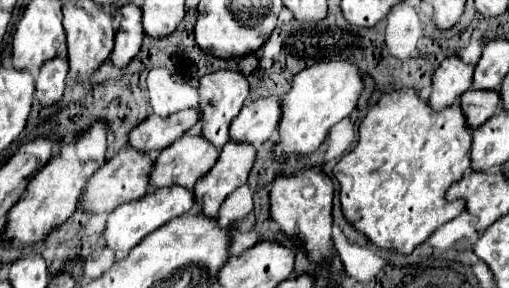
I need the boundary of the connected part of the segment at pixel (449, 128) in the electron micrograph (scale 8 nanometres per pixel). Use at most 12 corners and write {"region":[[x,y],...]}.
{"region":[[384,94],[332,170],[342,214],[406,256],[464,212],[458,104]]}

